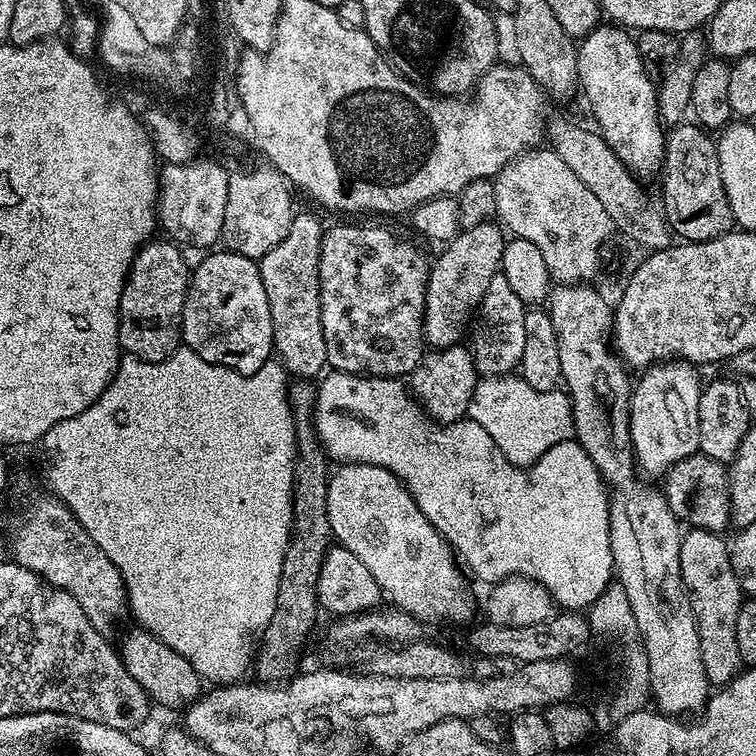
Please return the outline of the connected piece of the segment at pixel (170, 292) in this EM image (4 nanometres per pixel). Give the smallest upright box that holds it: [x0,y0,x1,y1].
[118,238,190,362]

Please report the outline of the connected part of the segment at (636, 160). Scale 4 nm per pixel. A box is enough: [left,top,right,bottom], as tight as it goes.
[577,22,666,178]

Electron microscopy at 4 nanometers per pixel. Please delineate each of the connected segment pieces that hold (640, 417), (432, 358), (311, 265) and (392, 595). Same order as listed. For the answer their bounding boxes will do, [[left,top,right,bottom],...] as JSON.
[[630,360,702,478],[410,342,478,424],[258,211,328,378],[326,464,472,625]]

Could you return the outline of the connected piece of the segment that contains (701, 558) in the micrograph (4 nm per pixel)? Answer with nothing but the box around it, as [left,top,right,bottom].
[680,527,746,689]

